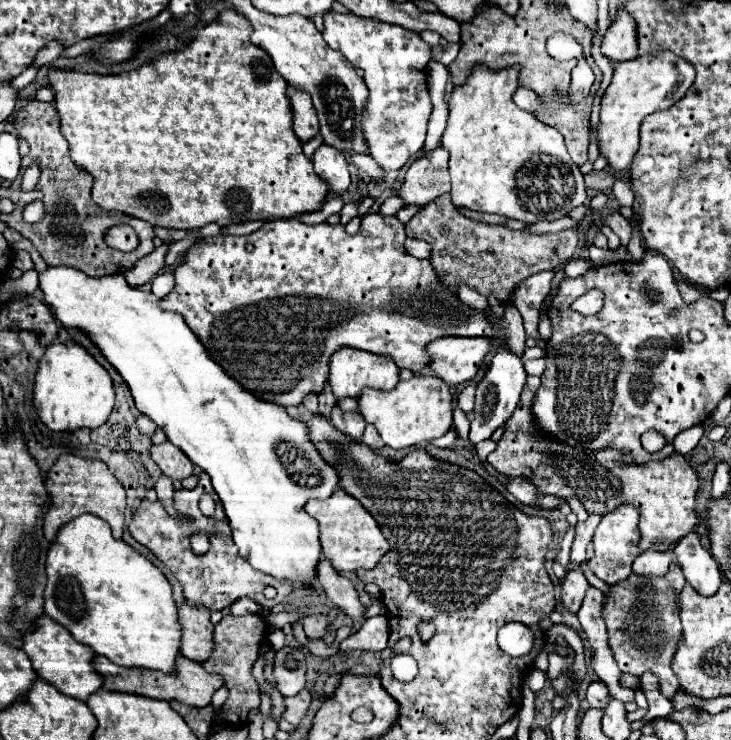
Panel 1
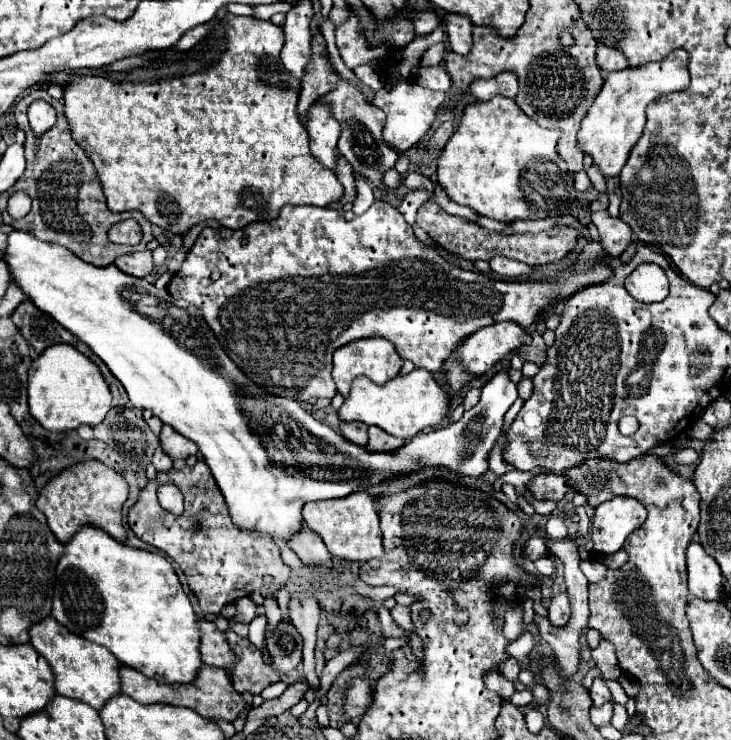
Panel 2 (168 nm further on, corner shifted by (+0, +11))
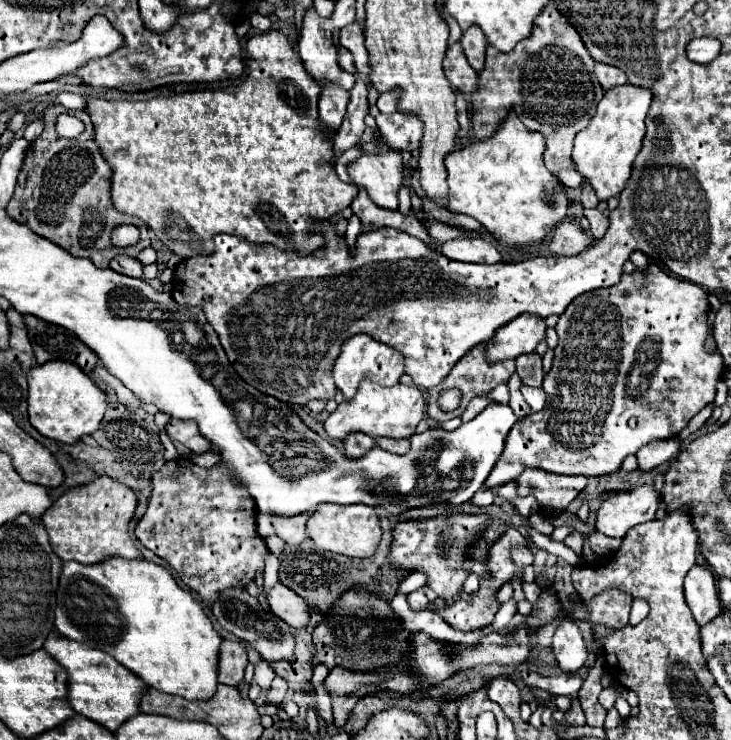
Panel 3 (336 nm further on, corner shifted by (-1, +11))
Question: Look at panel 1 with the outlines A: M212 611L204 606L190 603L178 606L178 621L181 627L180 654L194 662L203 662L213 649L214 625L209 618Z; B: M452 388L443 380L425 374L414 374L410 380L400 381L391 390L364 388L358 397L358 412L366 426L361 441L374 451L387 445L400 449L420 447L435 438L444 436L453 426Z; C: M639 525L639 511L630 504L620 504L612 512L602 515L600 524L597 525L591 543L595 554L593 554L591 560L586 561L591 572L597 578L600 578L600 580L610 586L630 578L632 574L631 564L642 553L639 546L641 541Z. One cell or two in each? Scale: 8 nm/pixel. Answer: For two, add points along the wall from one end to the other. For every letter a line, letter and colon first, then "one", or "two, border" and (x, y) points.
A: one
B: two, border (366, 423), (370, 422), (374, 426), (384, 444)
C: one

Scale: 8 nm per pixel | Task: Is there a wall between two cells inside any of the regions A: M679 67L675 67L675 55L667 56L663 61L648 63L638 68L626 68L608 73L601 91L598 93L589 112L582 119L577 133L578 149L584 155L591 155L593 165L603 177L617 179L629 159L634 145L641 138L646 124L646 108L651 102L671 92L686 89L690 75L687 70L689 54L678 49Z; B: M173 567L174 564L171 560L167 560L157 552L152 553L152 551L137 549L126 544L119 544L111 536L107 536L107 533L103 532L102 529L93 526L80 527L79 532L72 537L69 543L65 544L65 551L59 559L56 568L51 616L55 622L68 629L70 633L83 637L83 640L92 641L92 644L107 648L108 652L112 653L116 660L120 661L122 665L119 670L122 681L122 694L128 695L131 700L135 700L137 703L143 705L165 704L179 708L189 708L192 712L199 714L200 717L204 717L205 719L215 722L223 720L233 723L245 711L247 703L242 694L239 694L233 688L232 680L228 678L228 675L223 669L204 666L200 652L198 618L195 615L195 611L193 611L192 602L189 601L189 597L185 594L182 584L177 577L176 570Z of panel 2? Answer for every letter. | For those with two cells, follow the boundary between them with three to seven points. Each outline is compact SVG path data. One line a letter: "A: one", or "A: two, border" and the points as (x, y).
A: one
B: two, border (203, 665), (189, 683), (160, 683), (154, 679), (149, 679), (134, 668), (122, 666)

